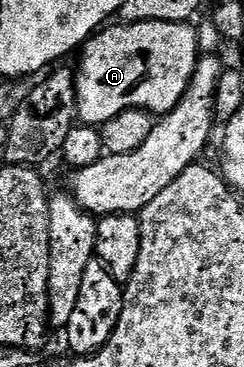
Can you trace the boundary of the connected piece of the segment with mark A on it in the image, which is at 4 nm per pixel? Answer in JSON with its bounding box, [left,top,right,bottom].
[75,22,196,128]

